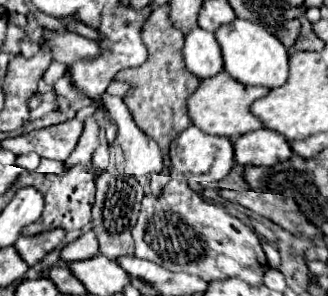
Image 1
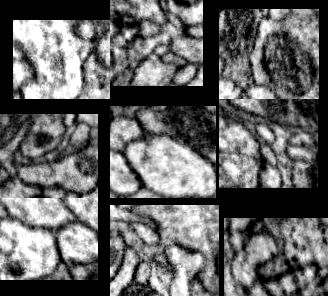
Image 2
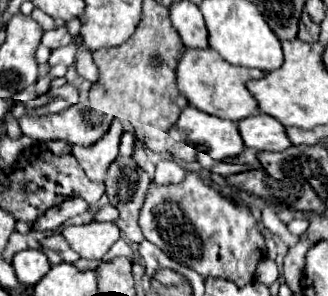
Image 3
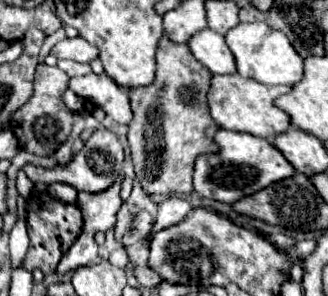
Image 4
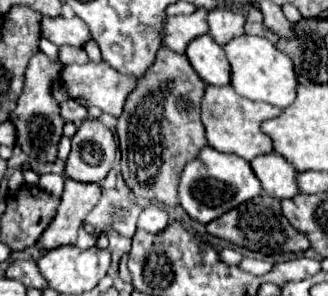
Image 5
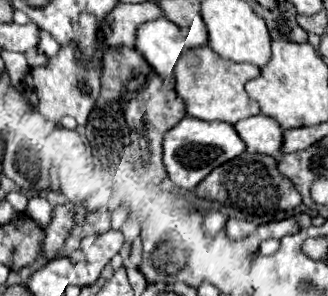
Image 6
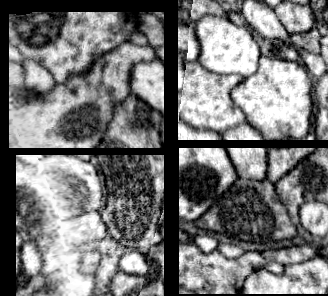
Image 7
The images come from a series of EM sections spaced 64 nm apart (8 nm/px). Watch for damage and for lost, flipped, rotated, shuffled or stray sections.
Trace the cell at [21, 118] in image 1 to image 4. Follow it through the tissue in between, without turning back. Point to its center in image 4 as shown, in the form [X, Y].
[43, 122]

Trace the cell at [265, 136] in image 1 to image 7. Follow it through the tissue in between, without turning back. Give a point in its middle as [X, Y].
[248, 152]

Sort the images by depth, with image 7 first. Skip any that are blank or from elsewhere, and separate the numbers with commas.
7, 6, 5, 4, 3, 2, 1

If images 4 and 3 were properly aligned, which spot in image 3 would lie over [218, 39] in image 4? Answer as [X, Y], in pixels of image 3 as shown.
[190, 5]

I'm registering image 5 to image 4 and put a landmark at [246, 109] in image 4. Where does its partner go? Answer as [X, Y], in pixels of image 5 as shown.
[239, 127]

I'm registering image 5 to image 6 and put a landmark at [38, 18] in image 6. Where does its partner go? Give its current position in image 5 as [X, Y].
[80, 12]

